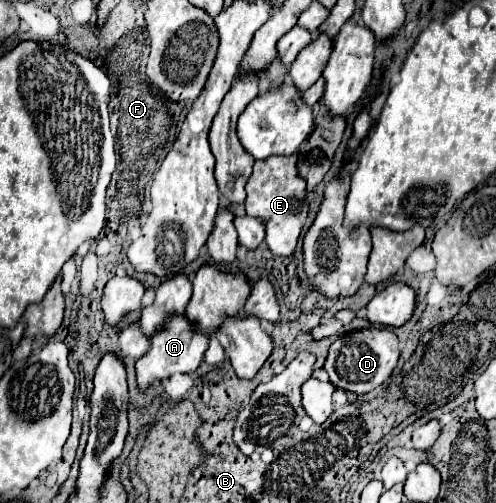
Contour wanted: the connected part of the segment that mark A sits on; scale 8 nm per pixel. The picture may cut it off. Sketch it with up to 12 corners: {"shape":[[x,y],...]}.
{"shape":[[168,315],[136,359],[140,389],[196,371],[210,335]]}

